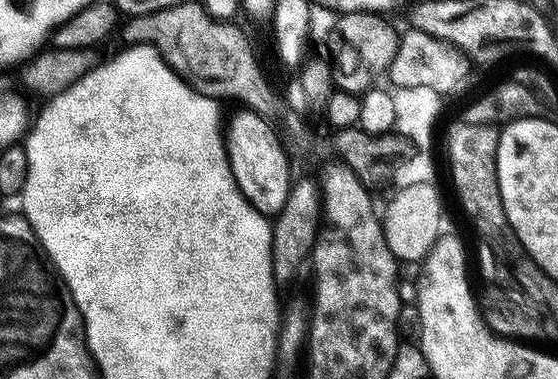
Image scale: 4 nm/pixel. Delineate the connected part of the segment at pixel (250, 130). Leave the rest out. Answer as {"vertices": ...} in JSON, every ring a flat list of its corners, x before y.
{"vertices":[[243,108,240,111,240,114,235,114,232,118,230,115,225,126,225,141,231,171,237,180,237,188,241,188,245,200,249,200,249,204,257,208,257,212,274,216,281,212,291,191,292,159,283,149,278,130,268,119,262,118,253,110]]}

